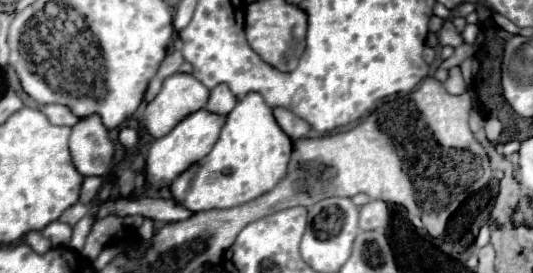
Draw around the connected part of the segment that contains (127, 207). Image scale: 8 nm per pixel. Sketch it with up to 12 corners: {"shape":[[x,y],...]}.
{"shape":[[151,197],[105,201],[97,217],[143,215],[163,223],[193,211],[175,199]]}

